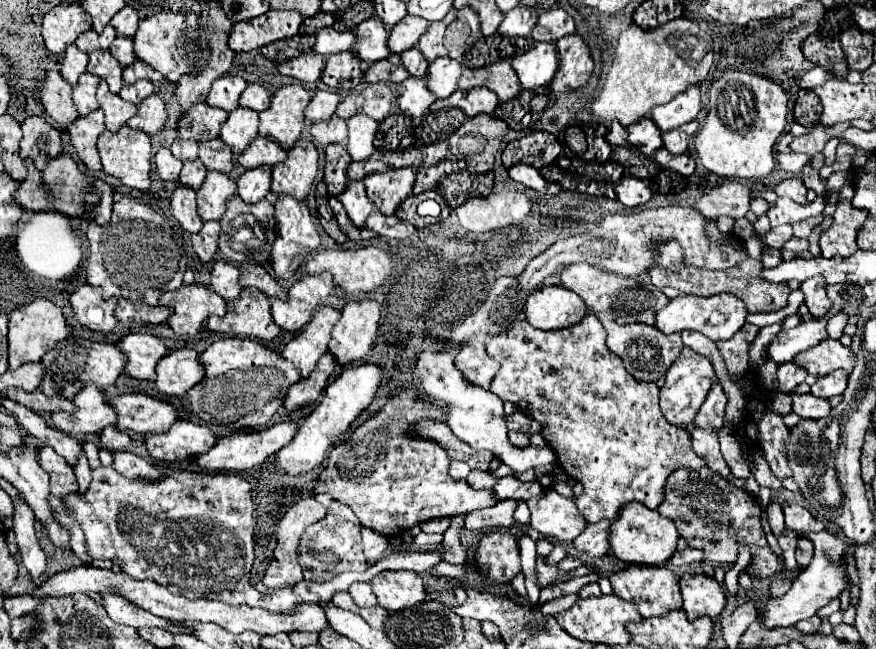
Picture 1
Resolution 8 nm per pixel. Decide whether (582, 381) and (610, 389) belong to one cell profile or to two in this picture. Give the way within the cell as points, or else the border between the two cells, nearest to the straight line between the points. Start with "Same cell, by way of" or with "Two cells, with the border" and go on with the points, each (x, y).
Same cell, by way of (596, 384)

